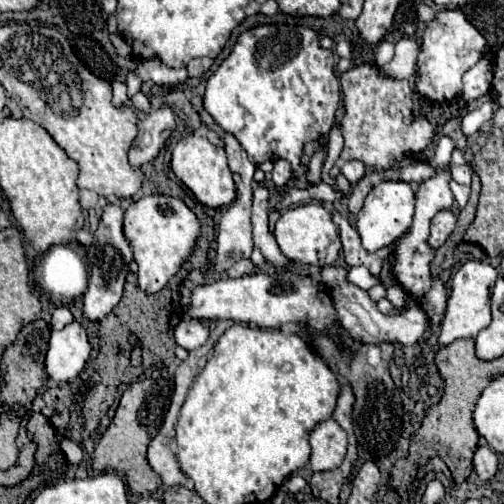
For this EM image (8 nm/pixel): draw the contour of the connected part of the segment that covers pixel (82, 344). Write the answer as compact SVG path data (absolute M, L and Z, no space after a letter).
M72 321L60 331L52 331L48 353L46 353L46 373L54 381L74 379L86 365L90 357L90 343L86 329Z

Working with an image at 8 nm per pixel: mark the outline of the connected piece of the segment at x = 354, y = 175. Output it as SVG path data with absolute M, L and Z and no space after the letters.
M346 161L342 167L342 175L350 181L350 185L356 185L358 179L364 175L364 165L360 161Z

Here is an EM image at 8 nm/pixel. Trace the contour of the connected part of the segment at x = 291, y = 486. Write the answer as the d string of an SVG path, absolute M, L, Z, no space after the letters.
M293 474L286 480L285 486L289 490L289 492L296 494L303 490L307 485L306 480L299 476L298 474Z

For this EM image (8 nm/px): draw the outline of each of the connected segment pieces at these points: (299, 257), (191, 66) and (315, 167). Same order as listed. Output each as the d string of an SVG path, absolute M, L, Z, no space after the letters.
M308 203L304 207L282 211L274 227L274 237L280 245L280 251L290 261L300 261L308 265L320 265L320 267L332 265L342 251L342 241L338 237L338 225L334 225L332 221L332 211L326 209L322 203Z
M200 57L200 59L192 59L188 65L186 65L186 69L188 69L188 75L190 77L202 77L208 69L210 69L210 65L214 63L214 59L210 59L210 57Z
M320 147L320 149L314 153L314 157L310 159L310 165L308 165L308 181L310 181L310 183L320 183L320 171L322 171L324 157L326 157L326 153L324 153L324 149Z

